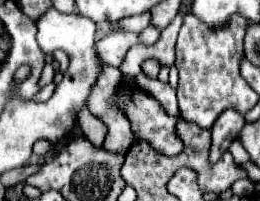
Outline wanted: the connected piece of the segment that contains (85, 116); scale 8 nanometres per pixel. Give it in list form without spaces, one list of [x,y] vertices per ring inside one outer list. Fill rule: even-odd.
[[[86,107],[78,115],[81,131],[96,146],[101,146],[104,142],[107,127],[97,117],[94,117]]]

